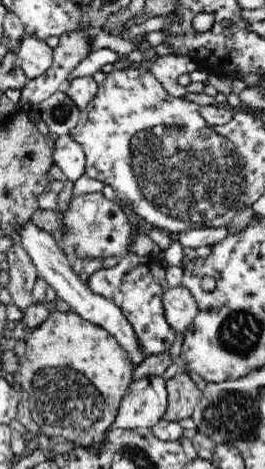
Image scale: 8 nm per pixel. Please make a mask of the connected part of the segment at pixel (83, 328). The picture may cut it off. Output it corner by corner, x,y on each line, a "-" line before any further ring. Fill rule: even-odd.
52,311
39,327
30,330
25,339
26,351
19,359
21,382
29,395
30,415
40,425
43,438
56,437
58,443
67,441
75,447
93,447
117,415
119,403
131,385
135,365
127,350
107,330
73,311

